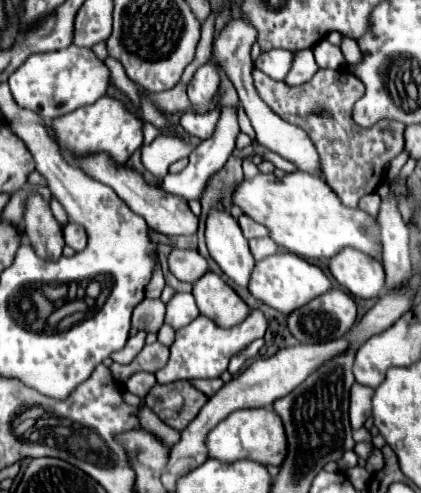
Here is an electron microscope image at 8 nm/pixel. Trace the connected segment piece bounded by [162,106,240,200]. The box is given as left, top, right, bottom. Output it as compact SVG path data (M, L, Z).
M220 106L220 120L218 120L218 124L216 124L216 132L214 132L208 140L204 140L204 142L190 154L190 164L188 164L182 172L178 172L178 174L168 174L168 176L164 178L162 188L164 188L166 192L170 192L170 194L182 194L186 200L198 200L200 194L202 194L202 190L204 190L204 186L206 186L206 180L208 180L216 170L220 170L220 168L226 164L228 156L230 156L232 150L234 150L234 142L236 142L238 134L240 134L240 128L238 128L238 106Z

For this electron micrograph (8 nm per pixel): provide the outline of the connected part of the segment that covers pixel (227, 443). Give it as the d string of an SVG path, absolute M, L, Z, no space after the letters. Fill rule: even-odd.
M254 408L254 410L236 410L228 418L224 418L206 440L210 458L218 458L222 462L234 462L242 458L250 458L262 464L280 466L284 462L284 452L288 452L288 442L284 440L284 426L280 424L280 416L272 412L272 408Z

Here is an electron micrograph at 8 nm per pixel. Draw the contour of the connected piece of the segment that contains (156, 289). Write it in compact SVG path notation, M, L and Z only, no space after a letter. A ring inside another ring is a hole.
M160 263L156 264L156 268L154 269L154 274L149 282L149 284L145 288L145 297L150 299L159 298L161 292L166 285Z

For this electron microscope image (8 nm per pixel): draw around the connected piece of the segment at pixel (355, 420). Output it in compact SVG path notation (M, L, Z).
M354 384L350 390L350 424L354 430L364 426L366 418L372 414L372 392L374 388Z

